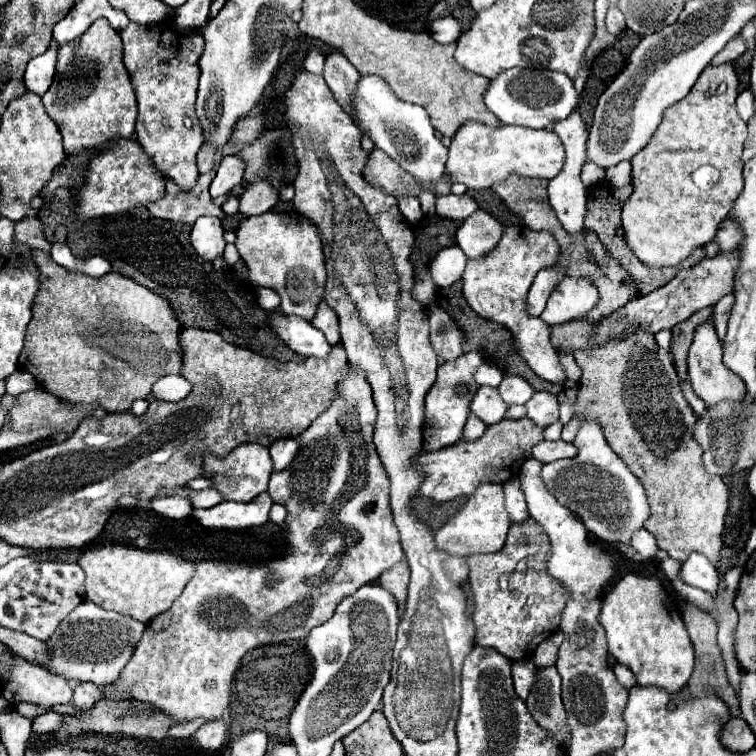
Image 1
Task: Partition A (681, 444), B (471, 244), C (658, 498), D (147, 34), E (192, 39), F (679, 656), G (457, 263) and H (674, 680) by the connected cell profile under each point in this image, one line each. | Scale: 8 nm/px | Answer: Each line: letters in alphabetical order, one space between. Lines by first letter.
A C
B
D E
F H
G

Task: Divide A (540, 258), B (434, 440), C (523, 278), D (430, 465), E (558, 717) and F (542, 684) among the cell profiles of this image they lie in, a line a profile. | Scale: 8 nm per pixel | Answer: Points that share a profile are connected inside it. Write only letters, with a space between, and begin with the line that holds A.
A C
B
D
E F

